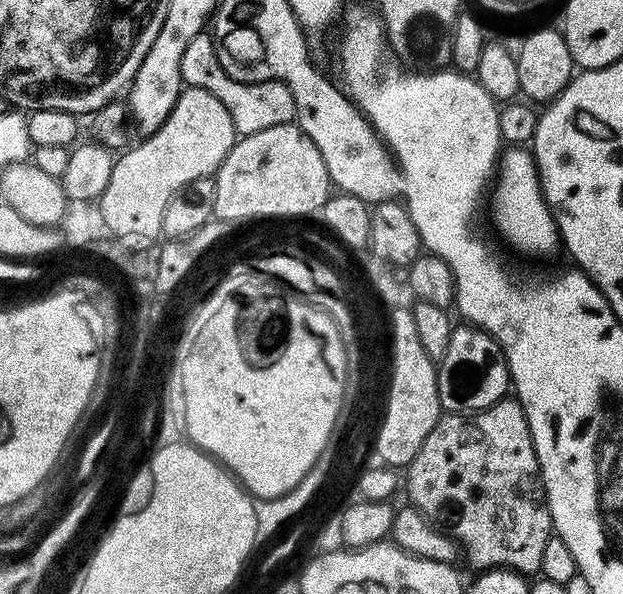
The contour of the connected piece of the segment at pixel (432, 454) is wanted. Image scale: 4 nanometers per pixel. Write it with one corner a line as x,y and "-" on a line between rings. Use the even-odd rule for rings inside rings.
516,397
501,398
497,403
491,404
489,408
473,414
442,414
436,425
431,429
431,433
427,433
419,453
415,453
415,457
407,464
408,471
409,480
406,483
404,480
403,483
404,490
405,487
409,490
408,502
418,513
425,516
430,523
444,529
452,538
457,540
463,552
464,562
469,562
471,566
477,567
476,569
508,569
526,577
536,576
540,572
541,562
543,561
543,548
554,534
553,519
549,515
549,505
545,501
545,492
541,486
541,471
537,468
537,454
531,437
531,429
527,425
527,413
523,413
523,405
-
481,551
489,551
489,556
485,556

